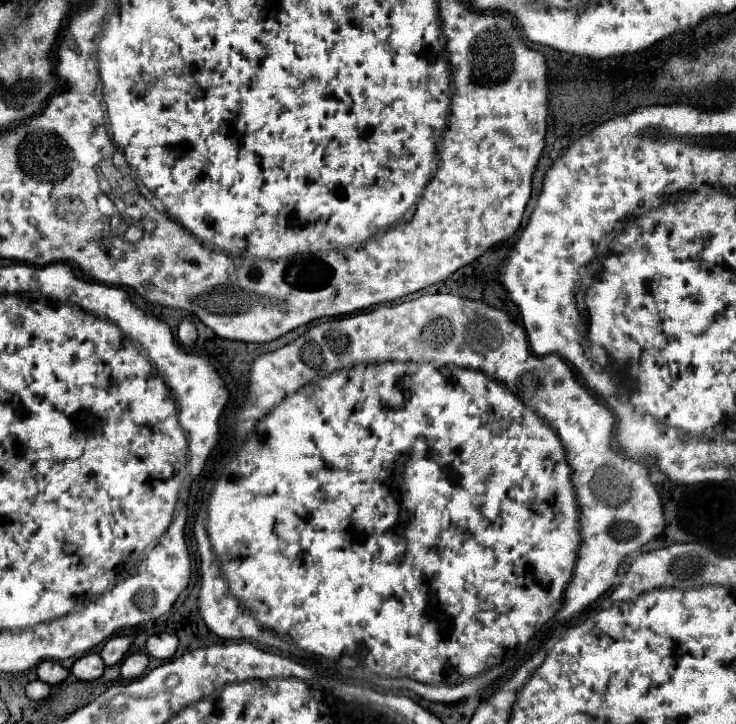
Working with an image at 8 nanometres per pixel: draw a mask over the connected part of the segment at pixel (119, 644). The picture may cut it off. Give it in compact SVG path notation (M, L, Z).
M112 636L112 638L104 644L104 648L100 650L100 656L102 656L102 660L106 662L106 666L118 664L118 662L126 656L130 644L132 644L132 638L130 638L130 636Z

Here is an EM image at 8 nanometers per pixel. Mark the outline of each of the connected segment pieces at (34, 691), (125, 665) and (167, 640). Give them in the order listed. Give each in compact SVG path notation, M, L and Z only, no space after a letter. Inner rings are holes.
M34 680L26 686L26 696L32 700L44 700L50 694L50 684L44 684L42 680Z
M130 654L124 662L122 662L122 678L126 680L134 680L138 676L144 674L148 666L148 656L146 654Z
M168 632L150 636L148 642L146 642L148 654L154 656L154 658L158 658L158 660L172 658L174 652L176 652L176 646L178 646L178 638L174 634L168 634Z

